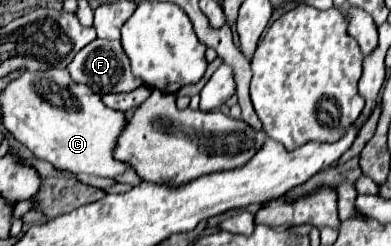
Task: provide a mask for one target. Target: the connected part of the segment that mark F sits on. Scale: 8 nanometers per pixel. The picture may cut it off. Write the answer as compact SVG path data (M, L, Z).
M95 39L87 47L83 47L75 59L69 63L69 73L71 79L77 83L89 85L95 93L107 95L107 93L129 93L135 91L137 87L143 85L139 77L133 77L129 59L125 57L125 51L121 47L121 41L105 41L105 39Z

